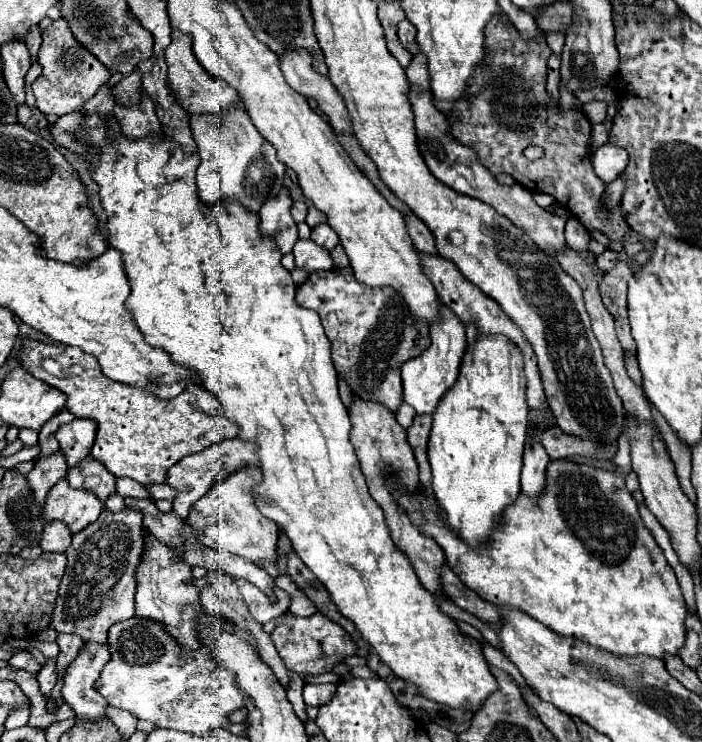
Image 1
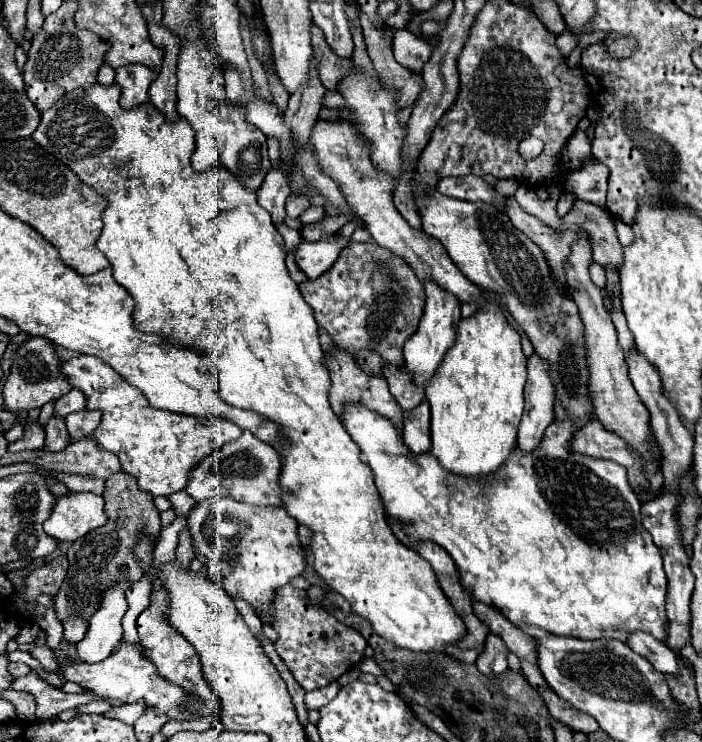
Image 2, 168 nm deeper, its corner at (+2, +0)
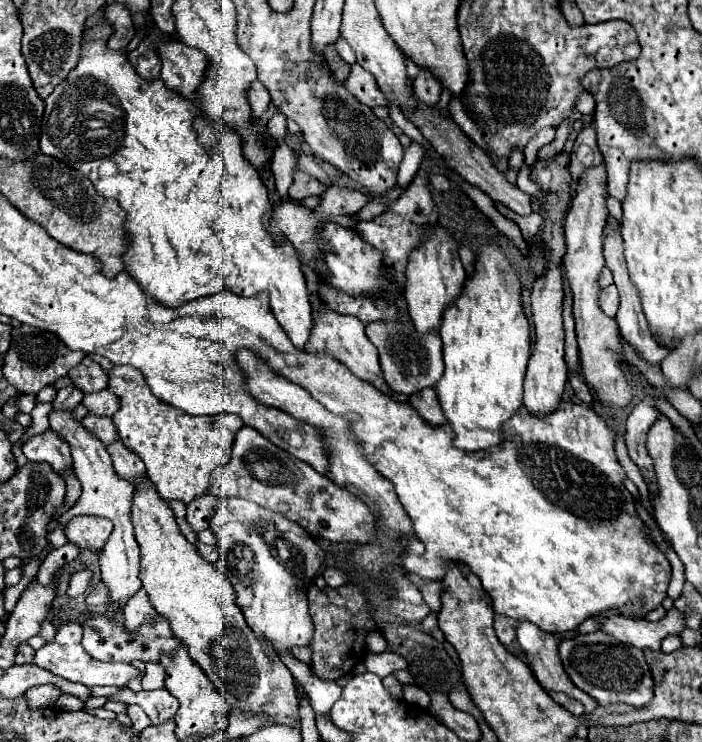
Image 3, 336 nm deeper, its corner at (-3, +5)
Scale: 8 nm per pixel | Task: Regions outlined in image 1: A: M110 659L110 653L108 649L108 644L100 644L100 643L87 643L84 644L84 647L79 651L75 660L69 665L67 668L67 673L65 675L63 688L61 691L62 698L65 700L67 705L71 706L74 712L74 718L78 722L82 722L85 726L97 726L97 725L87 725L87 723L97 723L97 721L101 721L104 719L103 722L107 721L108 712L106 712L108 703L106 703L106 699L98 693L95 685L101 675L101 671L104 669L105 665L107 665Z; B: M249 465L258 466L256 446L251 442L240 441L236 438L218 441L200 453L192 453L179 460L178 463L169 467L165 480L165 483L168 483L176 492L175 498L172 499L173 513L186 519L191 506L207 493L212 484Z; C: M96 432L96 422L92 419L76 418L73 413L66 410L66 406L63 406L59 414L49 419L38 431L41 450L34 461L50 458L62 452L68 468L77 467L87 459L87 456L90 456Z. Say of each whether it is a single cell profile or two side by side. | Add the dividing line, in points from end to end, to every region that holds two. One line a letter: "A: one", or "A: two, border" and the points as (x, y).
A: one
B: one
C: two, border (76, 418), (64, 422), (54, 433), (60, 451)

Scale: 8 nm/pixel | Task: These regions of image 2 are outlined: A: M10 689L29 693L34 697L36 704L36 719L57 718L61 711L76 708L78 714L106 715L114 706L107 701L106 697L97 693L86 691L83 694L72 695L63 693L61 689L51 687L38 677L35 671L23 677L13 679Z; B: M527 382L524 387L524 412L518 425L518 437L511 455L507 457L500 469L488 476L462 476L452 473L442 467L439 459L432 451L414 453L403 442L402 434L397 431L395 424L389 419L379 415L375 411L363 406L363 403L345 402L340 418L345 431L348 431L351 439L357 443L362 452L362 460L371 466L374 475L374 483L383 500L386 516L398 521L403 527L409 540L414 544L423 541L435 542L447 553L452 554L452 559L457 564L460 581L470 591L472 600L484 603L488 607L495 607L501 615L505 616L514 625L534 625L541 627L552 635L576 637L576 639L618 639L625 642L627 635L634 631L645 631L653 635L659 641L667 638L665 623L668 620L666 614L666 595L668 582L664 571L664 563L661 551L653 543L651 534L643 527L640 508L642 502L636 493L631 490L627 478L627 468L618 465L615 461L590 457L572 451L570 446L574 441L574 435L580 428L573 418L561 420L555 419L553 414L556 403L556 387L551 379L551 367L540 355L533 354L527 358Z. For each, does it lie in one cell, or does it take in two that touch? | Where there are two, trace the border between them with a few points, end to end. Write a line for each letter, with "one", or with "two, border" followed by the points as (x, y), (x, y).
A: two, border (106, 700), (102, 699), (80, 704), (76, 708)
B: two, border (554, 418), (546, 427), (534, 449), (525, 451), (516, 443)

